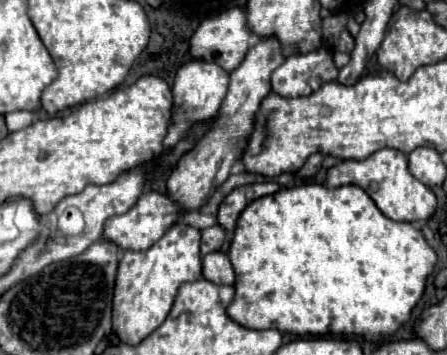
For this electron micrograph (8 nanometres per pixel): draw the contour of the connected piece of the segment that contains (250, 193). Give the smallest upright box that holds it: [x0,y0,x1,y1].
[217,182,281,234]

